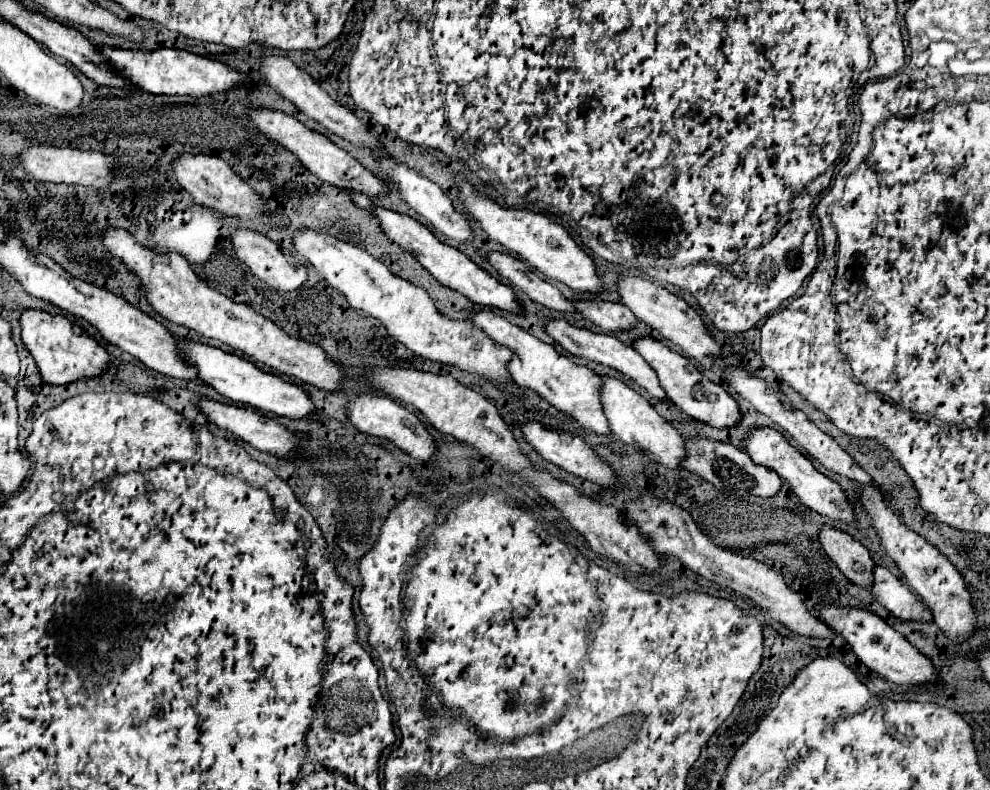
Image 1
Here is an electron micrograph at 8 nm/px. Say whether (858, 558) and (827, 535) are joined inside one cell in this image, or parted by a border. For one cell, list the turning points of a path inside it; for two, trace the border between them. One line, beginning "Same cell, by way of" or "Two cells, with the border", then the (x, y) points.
Same cell, by way of (843, 542)

